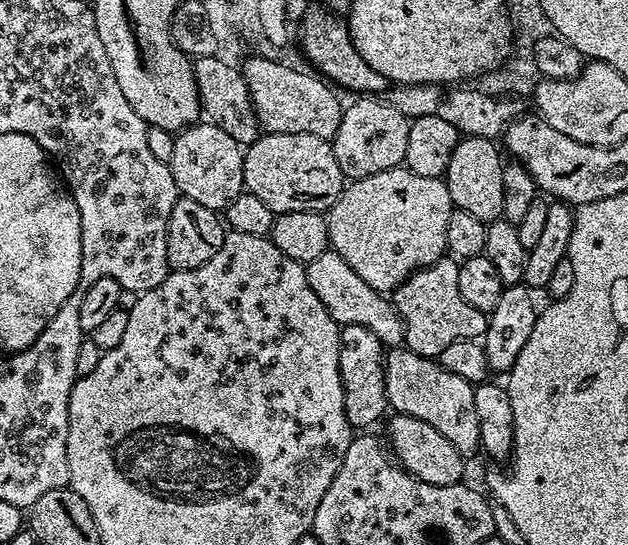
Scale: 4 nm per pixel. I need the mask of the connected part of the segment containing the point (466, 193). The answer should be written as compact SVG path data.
M462 136L458 140L443 178L456 208L468 211L475 215L475 219L486 223L502 220L503 171L506 162L501 161L501 157L503 153L496 140L473 136Z

